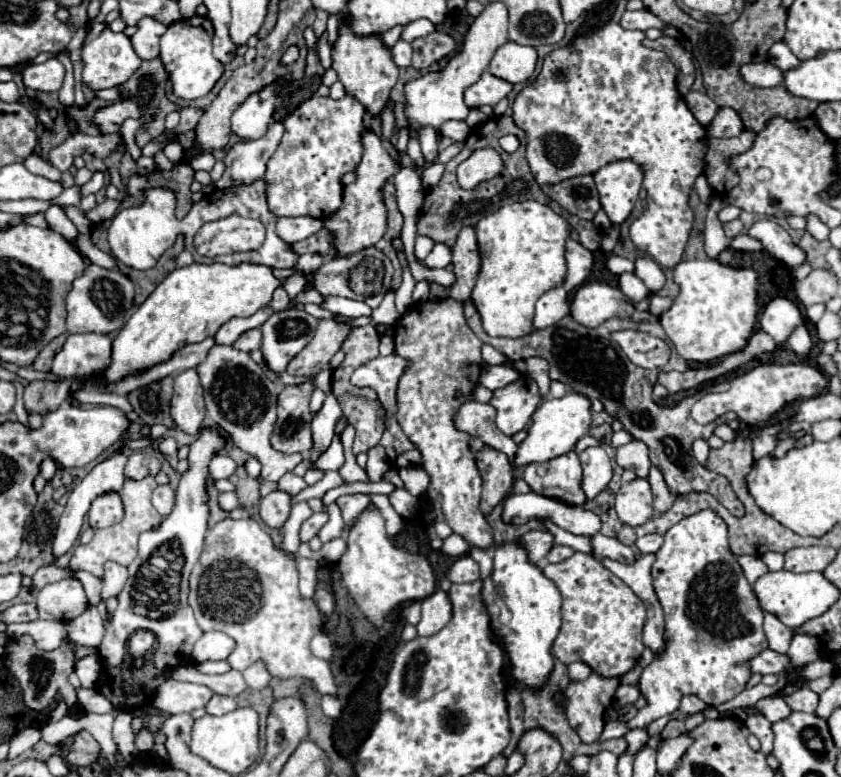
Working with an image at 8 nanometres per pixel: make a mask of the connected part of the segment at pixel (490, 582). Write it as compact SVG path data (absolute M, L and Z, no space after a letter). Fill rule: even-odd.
M521 539L503 541L493 551L493 575L483 581L483 601L491 615L491 625L503 637L505 651L513 665L513 677L537 689L553 669L551 645L561 627L561 593L557 585L531 563Z

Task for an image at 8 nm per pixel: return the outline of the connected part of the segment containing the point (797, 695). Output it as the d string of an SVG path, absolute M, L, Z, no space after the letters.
M801 687L797 689L795 693L787 695L785 701L789 703L789 707L793 711L805 711L805 713L813 713L815 707L817 707L817 701L819 701L819 695L813 693L809 687Z

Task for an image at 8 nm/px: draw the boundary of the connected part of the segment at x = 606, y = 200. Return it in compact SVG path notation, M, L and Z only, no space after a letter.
M629 159L611 161L603 165L597 173L593 173L601 199L601 209L605 209L615 225L621 225L629 217L643 183L643 175L645 173L641 165Z

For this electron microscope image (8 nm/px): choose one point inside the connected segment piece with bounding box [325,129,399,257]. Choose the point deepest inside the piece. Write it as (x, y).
(359, 223)

